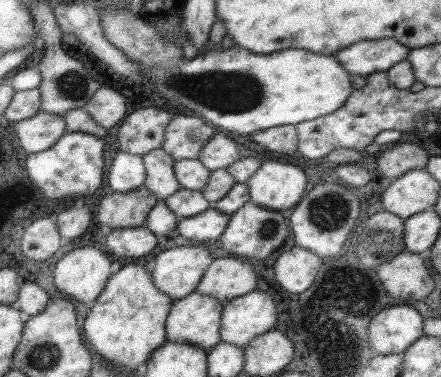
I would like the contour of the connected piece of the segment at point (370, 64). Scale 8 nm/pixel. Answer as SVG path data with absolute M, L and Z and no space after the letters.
M383 38L360 40L332 55L349 74L365 76L386 72L394 64L405 60L410 50L408 45L397 42L395 38Z

